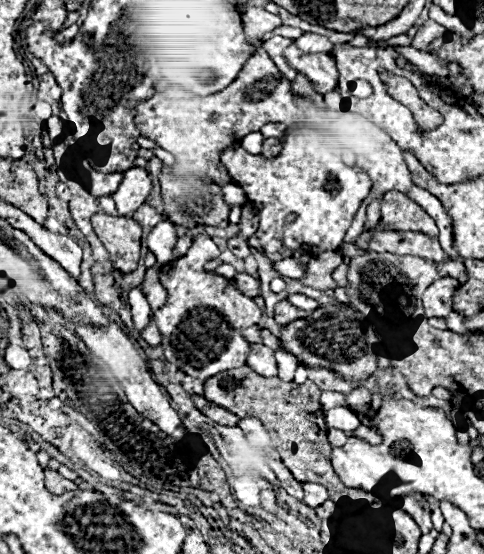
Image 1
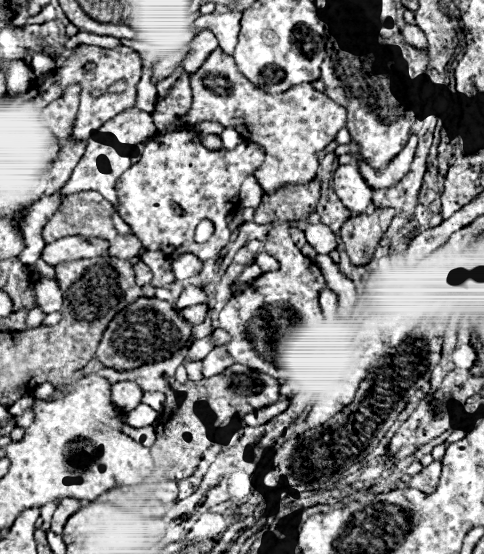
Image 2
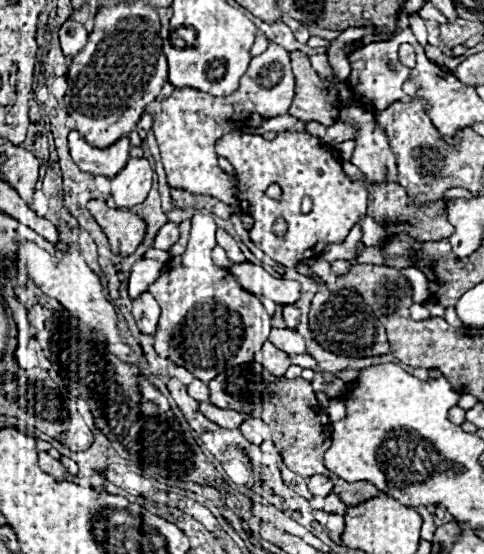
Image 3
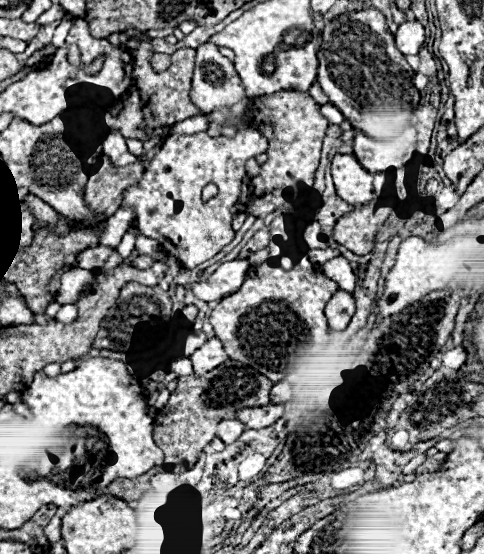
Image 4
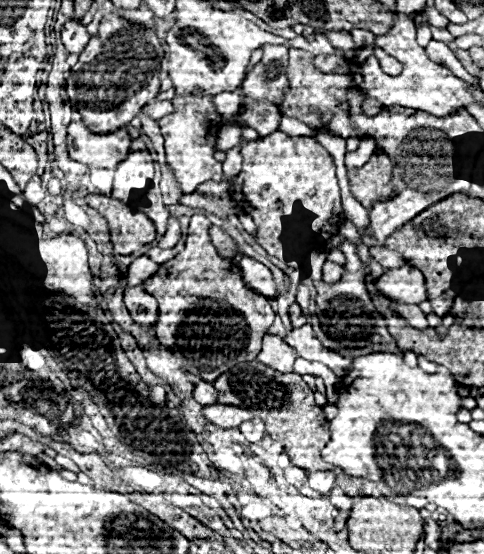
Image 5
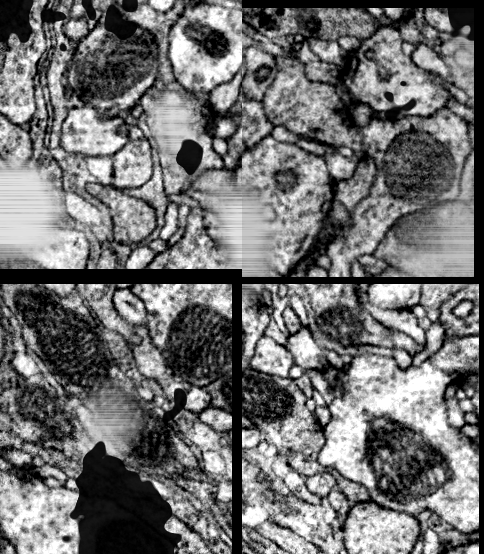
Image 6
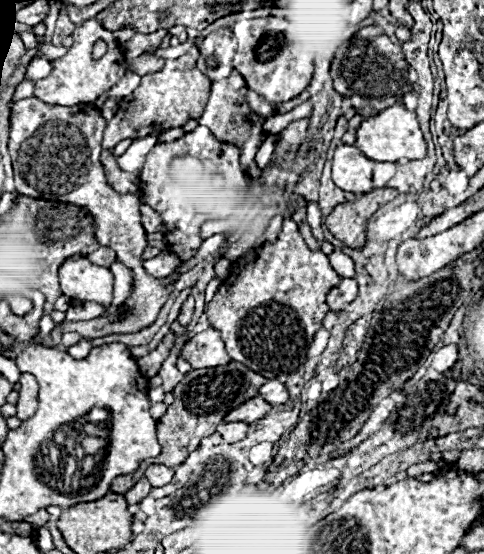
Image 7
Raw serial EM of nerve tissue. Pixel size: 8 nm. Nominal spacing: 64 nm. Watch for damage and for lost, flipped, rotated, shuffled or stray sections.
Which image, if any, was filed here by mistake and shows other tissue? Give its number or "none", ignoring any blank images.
none

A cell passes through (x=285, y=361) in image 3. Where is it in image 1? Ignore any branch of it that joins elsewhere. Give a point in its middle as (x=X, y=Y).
(x=263, y=361)

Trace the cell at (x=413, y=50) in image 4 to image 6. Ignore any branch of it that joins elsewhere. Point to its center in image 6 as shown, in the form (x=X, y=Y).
(x=76, y=29)

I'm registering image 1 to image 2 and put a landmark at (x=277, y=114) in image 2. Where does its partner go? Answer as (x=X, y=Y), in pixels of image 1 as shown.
(x=206, y=114)

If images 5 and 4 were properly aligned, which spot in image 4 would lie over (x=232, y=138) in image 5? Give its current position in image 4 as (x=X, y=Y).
(x=251, y=138)

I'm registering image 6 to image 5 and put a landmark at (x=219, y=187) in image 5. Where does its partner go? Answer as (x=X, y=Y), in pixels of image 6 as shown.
(x=219, y=179)

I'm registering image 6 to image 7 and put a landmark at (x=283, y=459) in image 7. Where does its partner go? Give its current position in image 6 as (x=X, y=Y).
(x=190, y=466)

